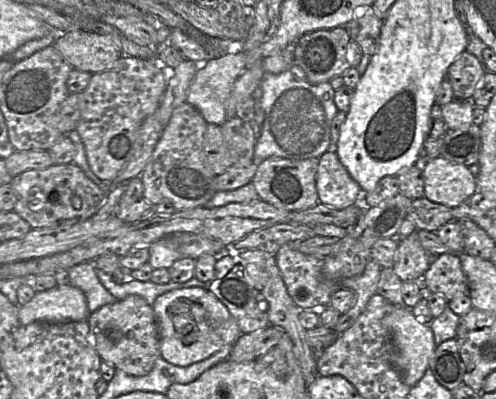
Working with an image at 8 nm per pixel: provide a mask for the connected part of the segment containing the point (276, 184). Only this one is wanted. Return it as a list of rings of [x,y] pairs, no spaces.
[[[270,157],[257,166],[253,184],[259,198],[277,208],[288,211],[300,211],[318,204],[316,189],[316,174],[319,158],[291,160],[280,157]]]

